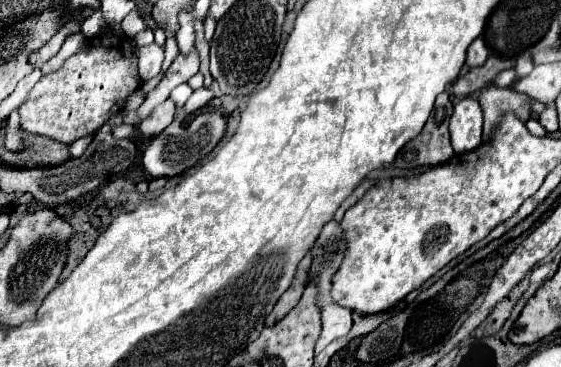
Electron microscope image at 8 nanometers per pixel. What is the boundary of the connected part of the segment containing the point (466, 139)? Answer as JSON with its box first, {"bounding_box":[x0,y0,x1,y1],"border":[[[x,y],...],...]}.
{"bounding_box":[450,98,482,154],"border":[[[462,98],[454,106],[450,120],[450,140],[456,154],[466,154],[482,144],[482,110],[472,98]]]}

